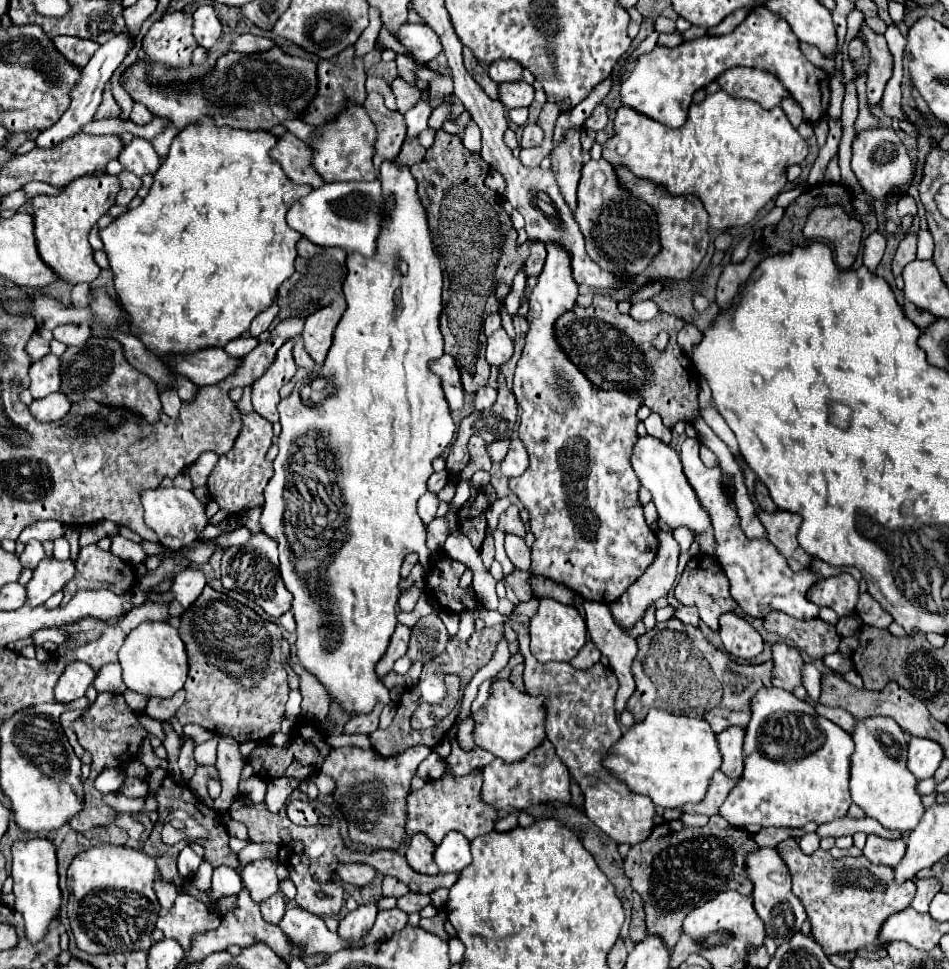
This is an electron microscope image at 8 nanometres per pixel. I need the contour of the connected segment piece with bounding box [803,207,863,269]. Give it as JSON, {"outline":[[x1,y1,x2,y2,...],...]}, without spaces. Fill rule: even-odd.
{"outline":[[819,207,809,215,803,229,807,239,829,239,835,245,837,265,849,269,859,253,863,225,841,207]]}

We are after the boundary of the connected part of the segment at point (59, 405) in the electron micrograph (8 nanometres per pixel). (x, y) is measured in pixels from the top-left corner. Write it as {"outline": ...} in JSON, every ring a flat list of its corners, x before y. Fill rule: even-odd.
{"outline":[[55,391,49,397,35,399,31,403,31,413,39,421,55,421,55,419,61,419,61,417,67,415,69,409,71,409,71,401,61,391]]}

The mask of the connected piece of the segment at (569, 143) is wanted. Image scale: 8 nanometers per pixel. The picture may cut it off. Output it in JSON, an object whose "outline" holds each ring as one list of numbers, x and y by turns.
{"outline":[[573,127,567,133,567,139,561,147,553,149,553,167,557,169,559,185,563,189,563,197,567,197,567,203,571,209,575,209,575,193,577,193,577,183,581,175,581,143,579,143,579,127]]}

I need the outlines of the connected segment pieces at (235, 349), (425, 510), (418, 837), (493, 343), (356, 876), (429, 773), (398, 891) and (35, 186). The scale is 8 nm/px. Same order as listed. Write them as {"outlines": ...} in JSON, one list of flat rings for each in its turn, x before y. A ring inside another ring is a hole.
{"outlines":[[[239,337,239,339,235,339,235,341,229,341,227,345,225,345,225,351,231,355,231,357,235,357,235,359,241,359,241,357,245,357,249,351,253,351,255,347,257,347,257,339,253,339,253,337]],[[427,491,417,505,417,513,425,523,431,523,437,517,437,507,439,507,439,497,431,491]],[[415,833,415,835,411,837,409,847,407,847,407,853,405,853,407,863,409,863,415,871,419,871,419,873,437,875,439,871,437,871,437,865,433,863,433,857,431,857,433,849,435,849,435,845,433,845,433,841,431,841,427,835]],[[505,329,495,331,487,339,487,361,489,365,503,365,513,357,513,339,505,333]],[[347,863,347,865,339,865,337,869,337,875,345,881,345,883,351,883,355,887,363,887,367,883,371,883,377,873,371,865,361,865,361,863]],[[432,751,431,755,419,765,417,775,423,777,423,779,437,779,437,777,441,777,441,775,447,773,447,767,449,765,447,765,445,757,441,757,441,755,437,755,435,751]],[[385,877,383,879,383,895,387,897,403,897,409,891,407,885,403,885,399,879,395,877]],[[33,181,33,183,27,183,23,187,23,193,25,193,27,199,33,199,35,195,55,195,55,193,59,193,59,189,53,187,53,185,47,185,47,183]]]}

